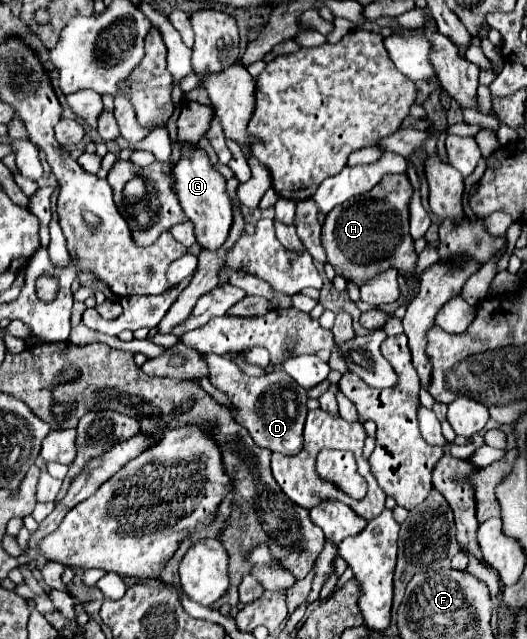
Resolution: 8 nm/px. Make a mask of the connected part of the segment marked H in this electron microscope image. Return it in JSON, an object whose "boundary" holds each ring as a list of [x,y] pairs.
{"boundary":[[[379,183],[369,195],[373,201],[365,205],[333,209],[327,215],[321,239],[329,263],[339,275],[355,285],[361,285],[391,267],[395,267],[401,277],[413,279],[417,269],[417,253],[409,235],[409,199],[413,195],[413,187],[409,183]]]}

